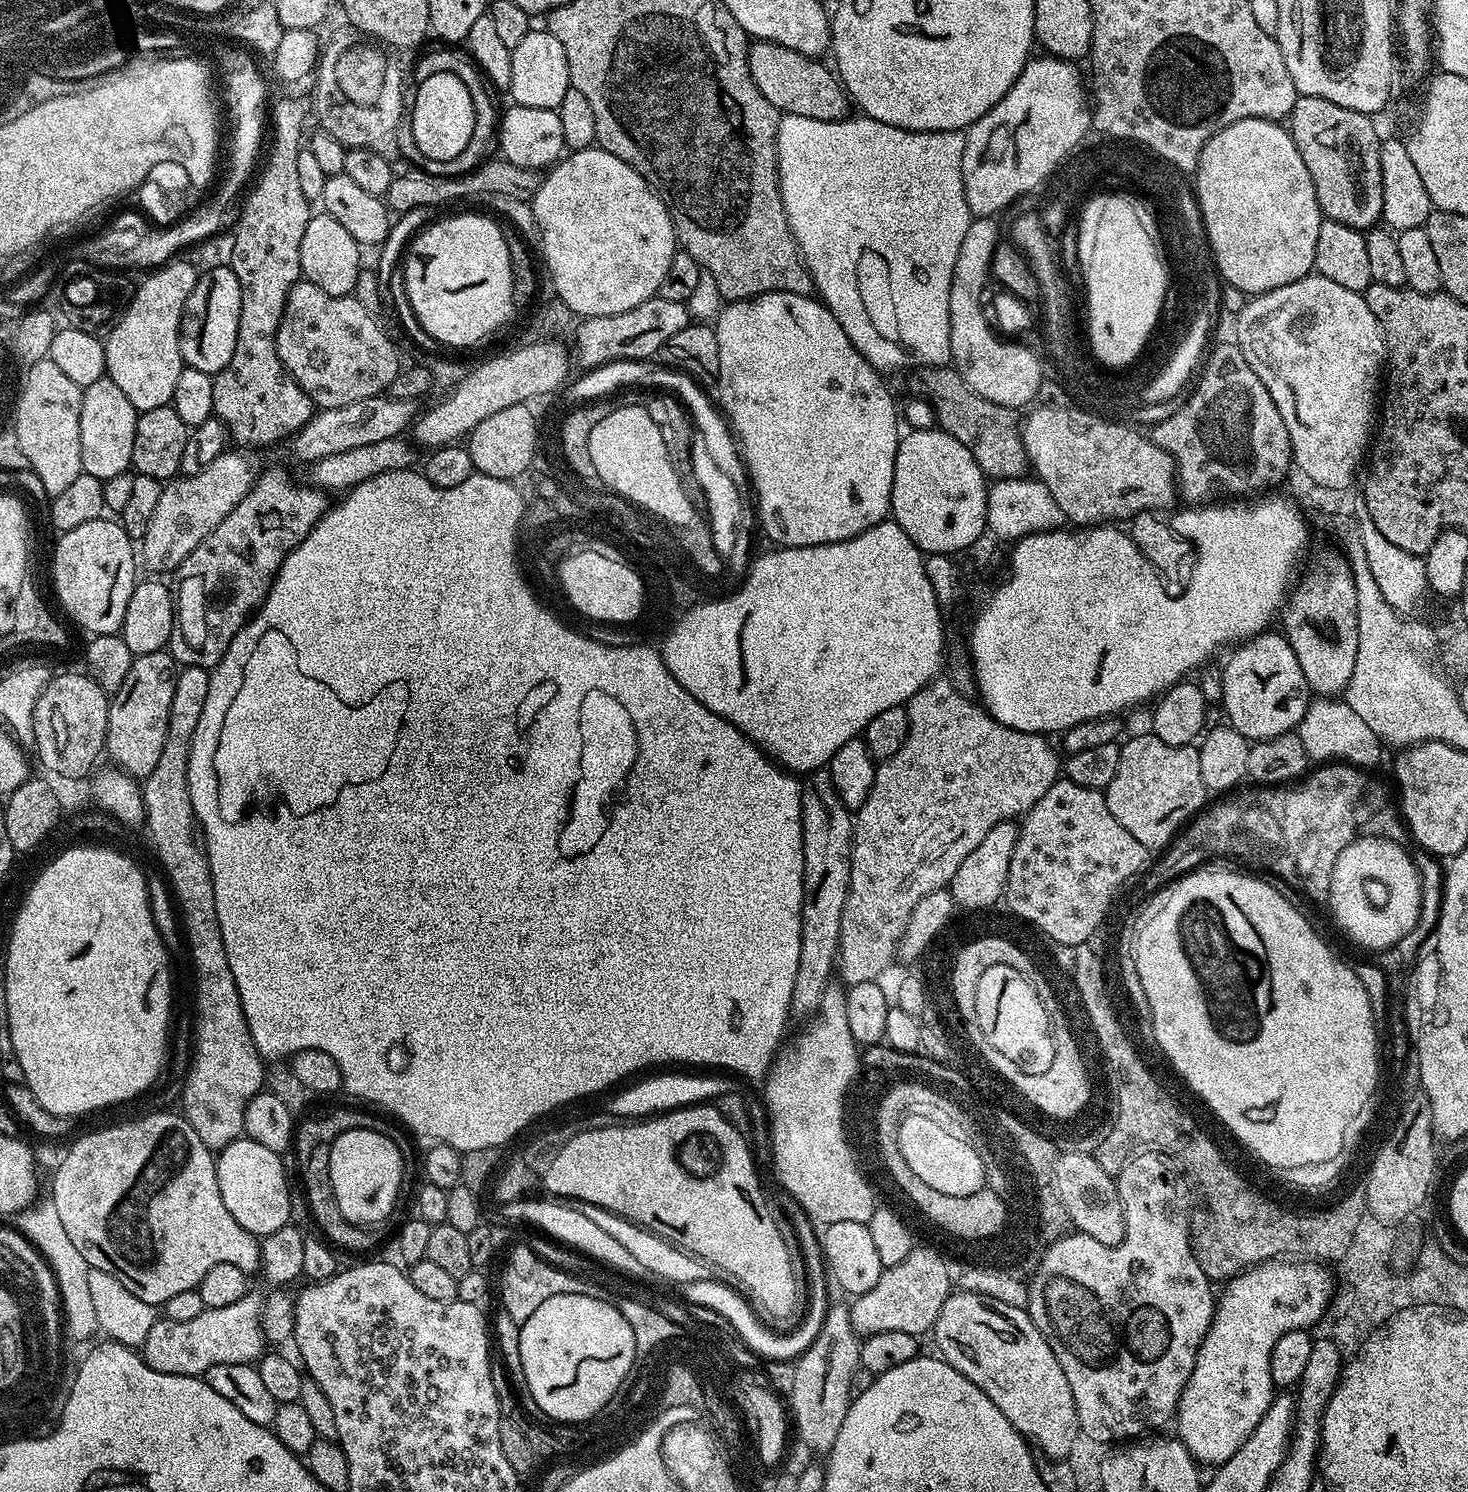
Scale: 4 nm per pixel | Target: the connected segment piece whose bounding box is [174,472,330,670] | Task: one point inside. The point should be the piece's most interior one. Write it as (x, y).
(226, 578)

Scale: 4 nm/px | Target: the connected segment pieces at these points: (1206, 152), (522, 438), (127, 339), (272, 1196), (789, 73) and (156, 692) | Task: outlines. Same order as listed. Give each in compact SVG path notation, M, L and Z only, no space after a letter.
M1246 118L1226 126L1218 134L1214 134L1214 138L1210 138L1210 142L1206 142L1200 155L1200 161L1194 173L1194 191L1196 199L1199 201L1212 258L1215 261L1219 279L1225 285L1228 283L1230 287L1237 288L1240 292L1248 292L1246 294L1257 294L1272 291L1276 287L1286 286L1288 283L1298 282L1299 279L1313 271L1316 263L1316 247L1318 246L1318 226L1322 219L1322 213L1318 206L1318 198L1314 194L1314 182L1310 178L1310 170L1306 170L1306 162L1302 162L1302 154L1298 154L1298 146L1294 142L1292 133L1283 123L1275 120Z
M528 404L506 406L498 414L490 414L467 437L466 447L473 469L479 475L515 481L532 464L536 456L536 416Z
M173 259L157 267L151 274L145 275L148 277L141 282L140 289L137 292L135 289L131 293L128 307L124 310L124 317L104 340L104 367L107 379L112 380L114 386L119 386L122 394L126 394L126 398L130 398L137 413L154 410L163 404L171 404L174 385L178 383L178 374L182 374L182 370L186 367L180 356L180 320L184 316L186 298L196 285L198 268L180 259Z
M241 1138L234 1141L232 1144L227 1144L222 1149L219 1149L216 1156L216 1177L218 1178L218 1190L222 1190L222 1202L226 1206L226 1210L230 1210L230 1214L234 1214L234 1222L238 1222L238 1226L242 1226L247 1232L251 1232L253 1236L257 1238L263 1238L269 1236L274 1230L281 1228L283 1224L289 1223L290 1216L288 1211L291 1210L292 1204L288 1201L288 1180L284 1177L284 1164L282 1161L281 1153L274 1150L266 1150L266 1146L258 1146L258 1142L249 1140L247 1138Z
M757 40L748 50L750 78L754 78L754 86L762 90L762 98L766 98L777 112L822 122L843 120L849 115L850 97L839 75L829 65L828 69L820 63L824 62L769 40Z
M171 651L155 652L154 654L142 654L135 657L130 666L130 670L126 673L126 678L122 678L122 686L118 686L116 692L111 693L110 703L108 705L108 725L106 726L106 738L104 739L104 747L106 756L109 756L111 763L119 768L121 772L133 778L143 778L150 774L150 770L154 770L154 766L158 766L158 757L162 755L162 746L166 742L166 730L170 722L170 702L174 698L174 686L176 685L176 674L178 671L178 660L175 655L171 656Z

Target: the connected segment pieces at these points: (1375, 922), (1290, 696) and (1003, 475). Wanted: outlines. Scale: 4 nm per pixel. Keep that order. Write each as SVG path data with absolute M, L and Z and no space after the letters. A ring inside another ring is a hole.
M1365 834L1361 837L1357 837L1352 840L1344 850L1339 854L1338 858L1335 860L1335 864L1332 867L1331 872L1331 888L1328 891L1326 897L1327 903L1330 902L1330 910L1332 916L1337 924L1337 926L1354 942L1358 945L1368 948L1370 950L1382 950L1390 946L1395 947L1399 945L1400 941L1404 940L1408 936L1410 930L1417 924L1417 919L1420 916L1421 908L1421 882L1420 876L1417 874L1417 868L1415 864L1415 859L1402 848L1404 847L1399 841L1389 840L1388 837L1377 836L1375 834ZM1372 882L1380 886L1384 890L1384 906L1374 906L1373 902L1370 901L1368 894L1368 884Z
M1265 630L1260 635L1253 636L1251 640L1243 641L1233 651L1237 652L1222 664L1222 706L1228 715L1227 723L1250 742L1269 740L1296 730L1310 703L1310 689L1302 674L1302 666L1298 666L1298 658L1294 655L1290 642L1279 631L1272 631Z
M920 366L915 372L912 392L917 397L923 397L933 408L940 431L958 438L958 442L962 442L962 446L974 454L974 462L978 462L985 477L993 481L1019 480L1029 471L1022 416L1017 409L998 406L982 398L982 394L974 394L974 390L966 386L964 379L951 366Z

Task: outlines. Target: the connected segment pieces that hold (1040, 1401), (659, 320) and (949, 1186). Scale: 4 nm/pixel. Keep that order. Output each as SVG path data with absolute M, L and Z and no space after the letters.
M953 1291L936 1319L935 1351L954 1370L978 1386L1006 1418L1053 1462L1063 1461L1081 1435L1070 1382L1054 1358L1054 1350L1023 1308L987 1300L973 1292Z
M658 294L651 296L646 302L642 302L642 306L634 306L634 310L626 310L622 314L606 314L605 316L590 316L581 319L580 325L577 323L574 328L574 331L576 330L575 363L577 360L582 366L581 369L589 370L614 363L616 360L647 361L649 358L655 357L656 351L666 342L670 342L670 338L674 338L674 334L678 334L678 330L682 330L689 322L687 303L670 302Z
M917 1118L908 1120L908 1124L898 1126L898 1139L902 1158L906 1158L906 1166L926 1182L934 1190L942 1194L974 1194L985 1187L985 1175L982 1160L974 1147L955 1139L943 1129L939 1119Z

